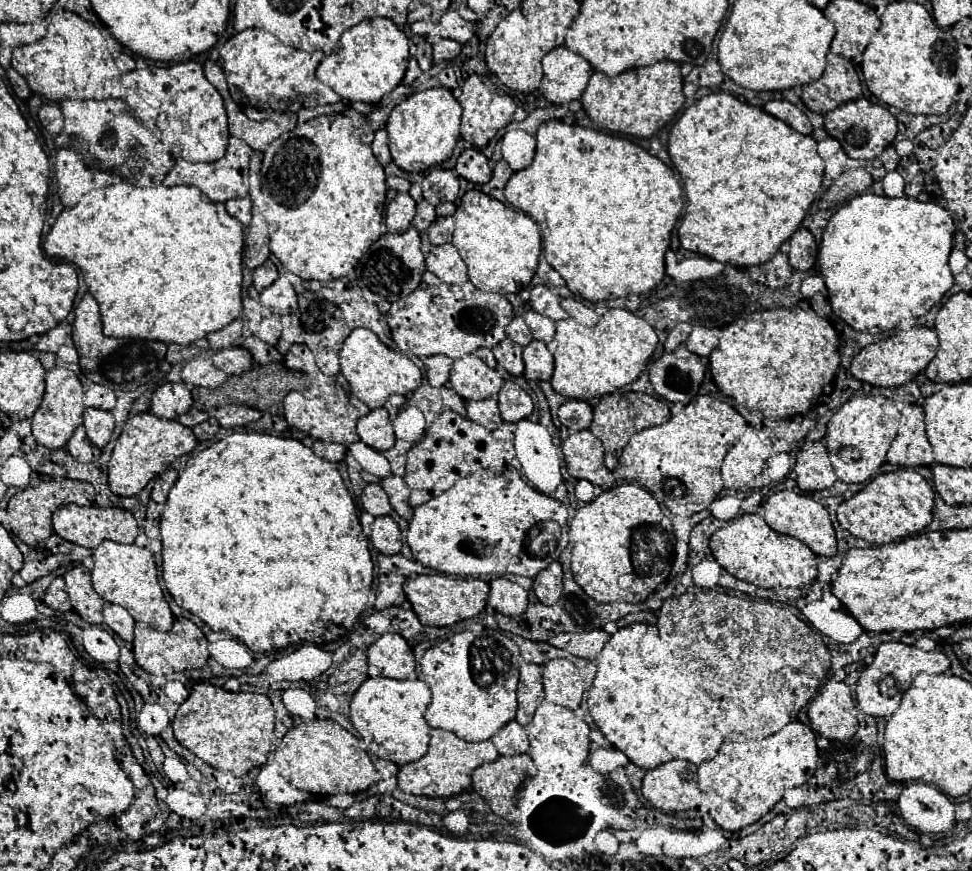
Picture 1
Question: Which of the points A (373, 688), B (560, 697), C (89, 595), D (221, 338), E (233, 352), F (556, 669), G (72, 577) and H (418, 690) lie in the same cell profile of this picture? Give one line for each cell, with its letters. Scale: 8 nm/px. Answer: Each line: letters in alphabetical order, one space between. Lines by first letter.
A H
B F
C G
D
E

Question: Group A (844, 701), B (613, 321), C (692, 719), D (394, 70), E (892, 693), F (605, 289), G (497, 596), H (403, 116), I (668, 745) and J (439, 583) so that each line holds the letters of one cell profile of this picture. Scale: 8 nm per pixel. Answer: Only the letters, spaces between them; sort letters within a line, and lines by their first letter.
A
B
C I
D
E
F
G
H
J

